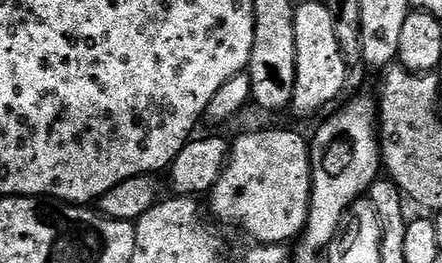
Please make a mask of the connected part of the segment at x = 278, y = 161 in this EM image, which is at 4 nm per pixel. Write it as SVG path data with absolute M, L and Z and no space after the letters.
M245 131L237 140L232 140L229 158L223 173L212 191L208 192L212 218L233 227L242 227L257 245L285 245L288 239L296 240L305 229L309 216L309 202L313 188L313 174L309 164L309 143L293 131Z

